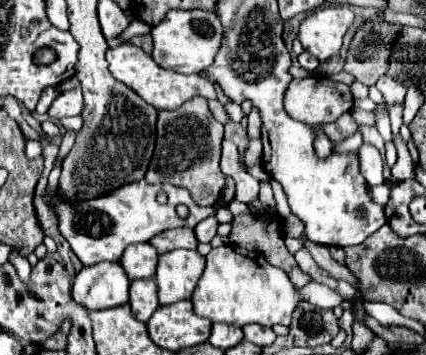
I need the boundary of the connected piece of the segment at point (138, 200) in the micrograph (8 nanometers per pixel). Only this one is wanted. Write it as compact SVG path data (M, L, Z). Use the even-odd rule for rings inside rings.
M140 180L136 184L124 184L124 188L116 188L116 192L108 192L108 196L92 198L92 200L78 200L70 202L60 196L60 190L56 186L52 194L54 212L58 216L58 230L68 240L72 252L80 258L84 266L92 266L98 262L120 262L120 256L128 244L136 242L148 242L152 236L178 226L194 228L200 220L212 216L218 212L218 204L214 206L198 206L188 190L172 186L172 184L148 184L146 180ZM158 192L168 194L166 204L156 202ZM184 204L188 206L188 216L180 218L176 214L176 206Z

